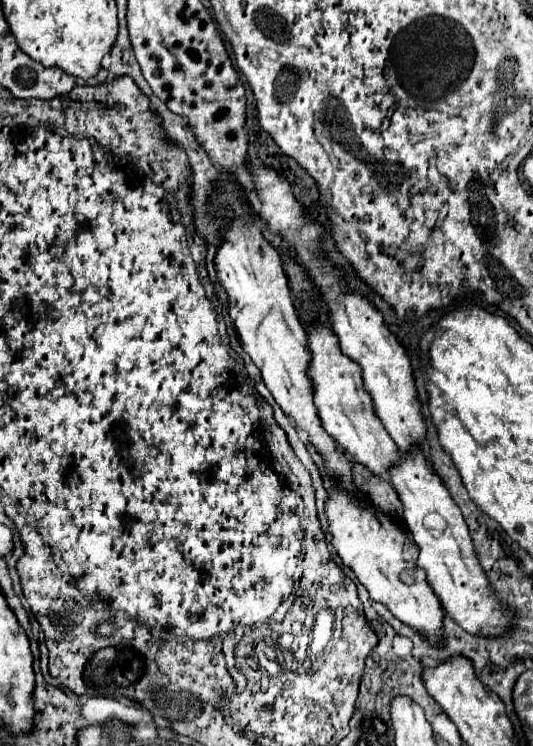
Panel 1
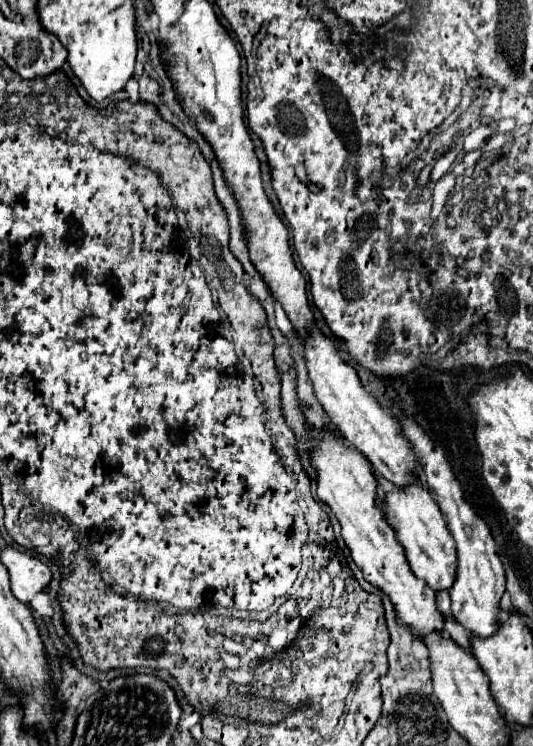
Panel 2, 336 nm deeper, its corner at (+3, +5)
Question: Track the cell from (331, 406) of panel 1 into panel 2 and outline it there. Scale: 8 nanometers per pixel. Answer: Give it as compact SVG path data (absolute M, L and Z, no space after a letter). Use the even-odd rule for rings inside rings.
M414 483L406 489L396 487L394 493L386 495L386 517L396 529L396 539L406 549L406 557L414 575L424 579L434 591L450 589L456 579L456 567L458 567L456 541L448 531L446 521L432 493L426 491L422 483Z

